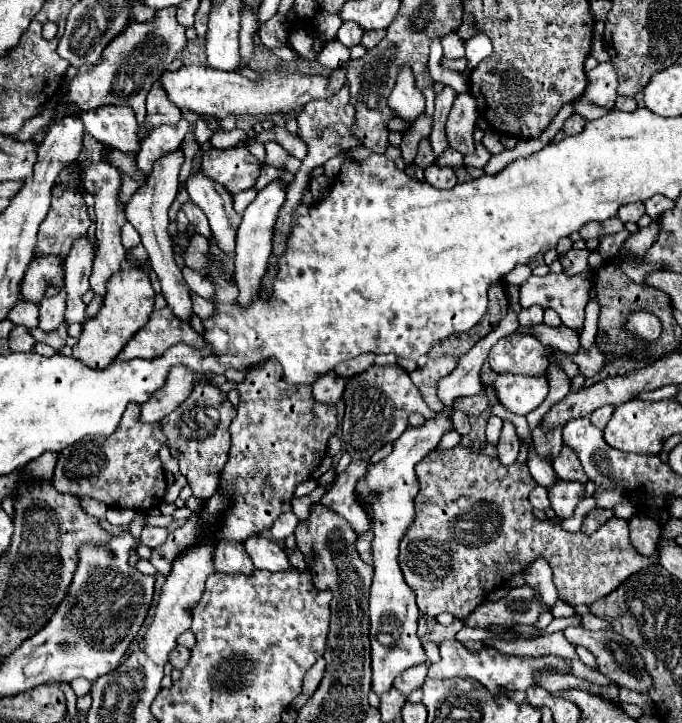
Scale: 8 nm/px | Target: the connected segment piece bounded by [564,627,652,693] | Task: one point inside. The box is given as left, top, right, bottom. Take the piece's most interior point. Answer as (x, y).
(617, 660)

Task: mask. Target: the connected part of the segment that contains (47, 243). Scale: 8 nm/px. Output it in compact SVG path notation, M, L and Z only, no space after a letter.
M56 183L52 187L52 205L50 205L50 211L48 211L46 219L42 221L40 231L38 231L38 245L36 245L34 257L54 255L54 257L66 259L68 251L70 251L70 247L74 243L74 239L84 237L84 233L88 231L88 227L90 227L90 219L88 219L88 207L86 207L84 197L82 197L82 187L80 185L70 187L66 183Z

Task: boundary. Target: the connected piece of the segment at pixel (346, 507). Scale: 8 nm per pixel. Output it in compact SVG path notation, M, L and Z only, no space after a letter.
M352 461L342 473L338 473L332 489L322 497L322 505L336 509L336 513L340 513L358 535L370 529L368 515L356 493L356 483L366 473L366 467L368 461Z

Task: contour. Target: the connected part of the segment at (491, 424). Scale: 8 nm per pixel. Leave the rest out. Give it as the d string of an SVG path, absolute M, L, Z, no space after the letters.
M492 415L492 417L490 417L490 421L488 421L488 427L486 427L488 443L494 443L494 445L496 445L498 437L500 437L500 429L502 429L502 419L500 419L500 417L496 417L496 415Z

